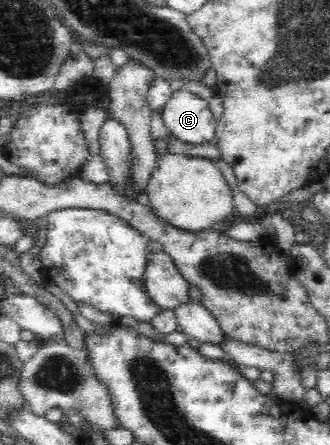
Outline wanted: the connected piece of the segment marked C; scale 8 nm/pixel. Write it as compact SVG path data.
M182 87L180 90L172 92L172 96L165 104L161 114L165 129L173 139L191 145L214 142L217 119L214 119L207 100L197 96L189 89Z

